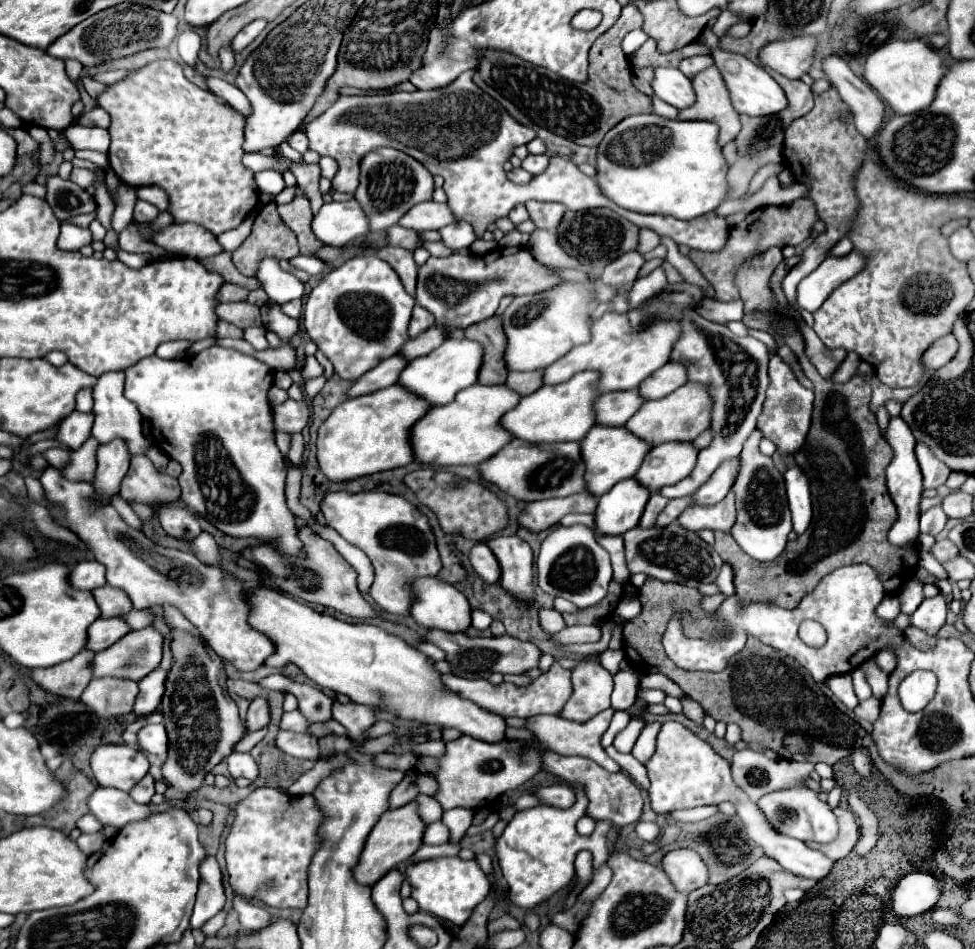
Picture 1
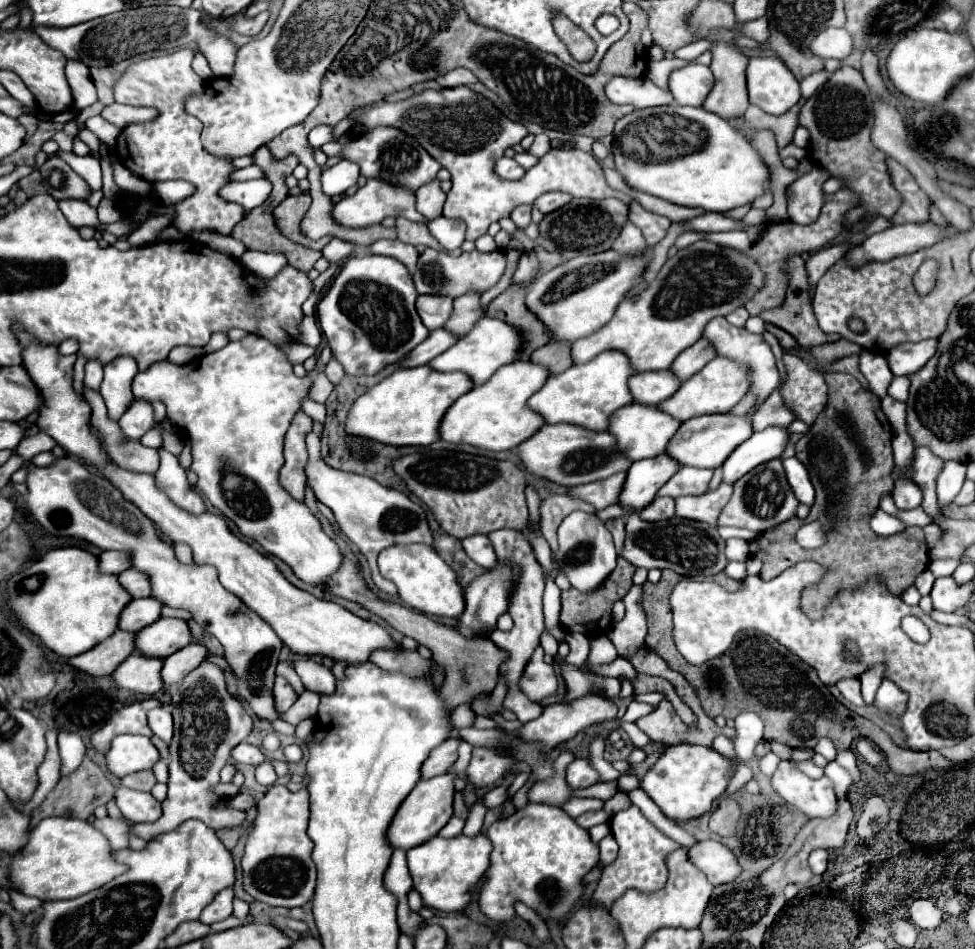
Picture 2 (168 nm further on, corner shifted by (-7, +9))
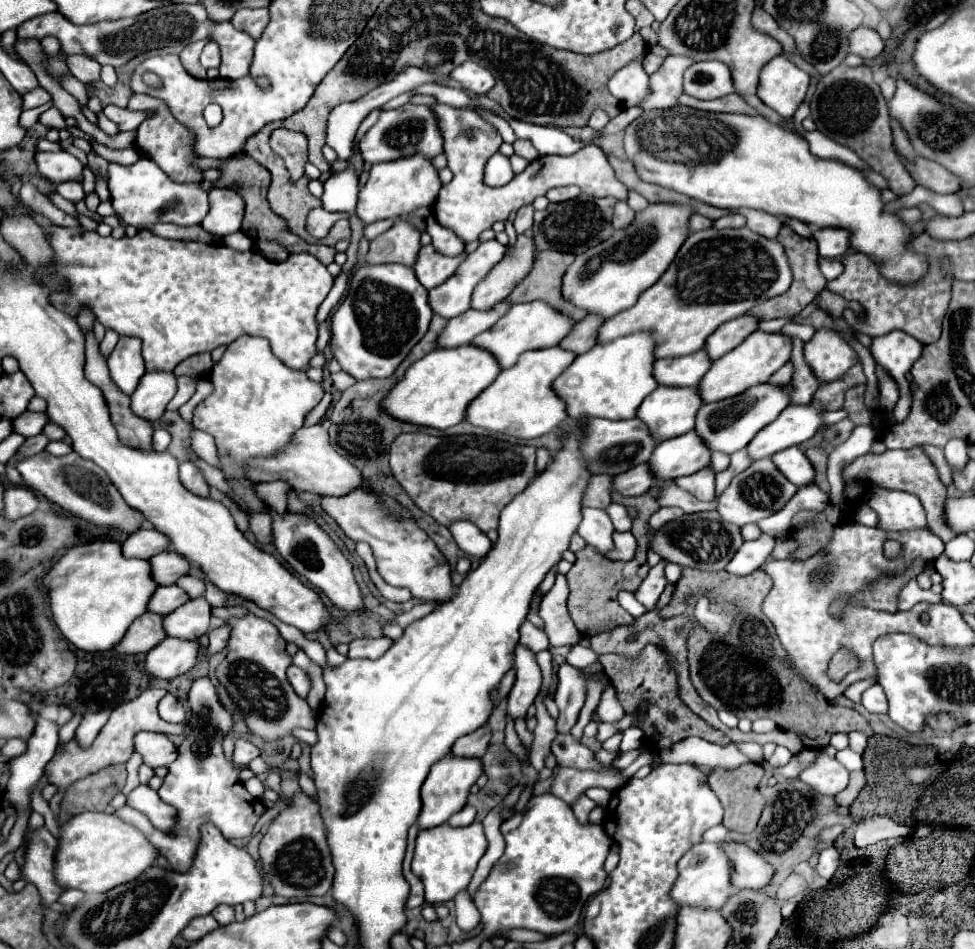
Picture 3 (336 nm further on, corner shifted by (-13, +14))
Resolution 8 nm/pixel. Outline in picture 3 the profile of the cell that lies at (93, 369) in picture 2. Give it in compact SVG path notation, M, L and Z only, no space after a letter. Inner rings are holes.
M106 329L106 335L104 335L102 343L100 343L100 351L102 351L102 355L108 357L110 351L116 347L116 343L118 343L118 333L116 333L114 329Z

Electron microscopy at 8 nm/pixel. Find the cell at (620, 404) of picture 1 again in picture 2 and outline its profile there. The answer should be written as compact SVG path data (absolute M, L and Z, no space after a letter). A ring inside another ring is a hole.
M670 370L658 372L642 372L634 374L628 380L628 388L634 404L654 406L666 398L670 398L680 386L680 380Z

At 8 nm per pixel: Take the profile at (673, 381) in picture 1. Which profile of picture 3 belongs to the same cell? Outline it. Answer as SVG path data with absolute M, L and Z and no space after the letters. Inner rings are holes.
M746 313L742 317L736 317L732 321L726 321L724 325L720 325L706 341L706 351L710 355L710 359L718 359L722 355L726 355L728 351L732 351L734 347L738 347L748 335L752 335L758 329L760 319L754 313Z

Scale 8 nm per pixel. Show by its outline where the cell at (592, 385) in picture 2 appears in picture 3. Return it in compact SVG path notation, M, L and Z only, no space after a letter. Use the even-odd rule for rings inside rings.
M640 331L626 337L618 337L616 341L610 341L610 343L598 343L588 353L578 355L574 363L554 381L554 391L558 393L558 397L566 401L568 415L572 419L588 415L588 417L604 417L604 419L616 419L616 421L636 417L638 405L642 405L644 397L650 395L658 387L658 381L654 381L654 373L652 373L652 365L656 361L652 353L654 345L656 343L652 333Z

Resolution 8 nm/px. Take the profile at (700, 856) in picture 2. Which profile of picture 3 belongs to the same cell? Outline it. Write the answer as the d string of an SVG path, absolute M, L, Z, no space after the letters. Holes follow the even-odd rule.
M730 843L726 847L732 863L732 885L736 889L762 889L772 881L774 869L756 851L742 843Z

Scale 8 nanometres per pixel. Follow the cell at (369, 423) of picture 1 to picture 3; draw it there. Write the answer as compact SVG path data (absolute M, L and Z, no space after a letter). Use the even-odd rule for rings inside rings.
M476 345L436 349L410 365L404 379L384 397L382 407L394 419L434 429L448 429L464 419L466 407L498 377L500 371L496 357Z

